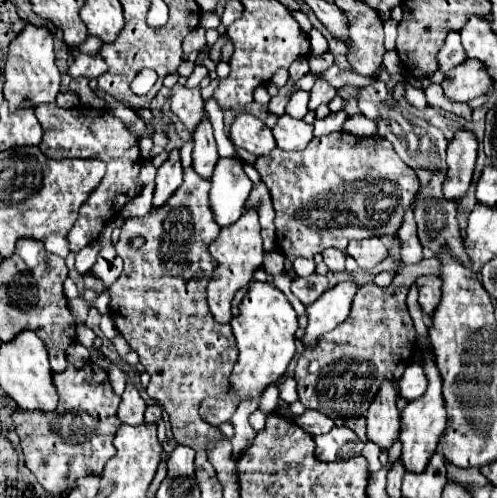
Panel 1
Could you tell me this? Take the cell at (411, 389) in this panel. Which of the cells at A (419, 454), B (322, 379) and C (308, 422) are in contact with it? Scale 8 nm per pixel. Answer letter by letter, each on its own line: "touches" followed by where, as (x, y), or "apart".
A: touches (427, 385)
B: touches (404, 372)
C: apart

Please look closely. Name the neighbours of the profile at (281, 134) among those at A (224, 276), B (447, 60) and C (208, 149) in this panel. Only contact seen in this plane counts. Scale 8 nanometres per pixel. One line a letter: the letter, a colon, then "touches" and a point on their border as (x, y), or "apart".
A: apart
B: apart
C: apart

